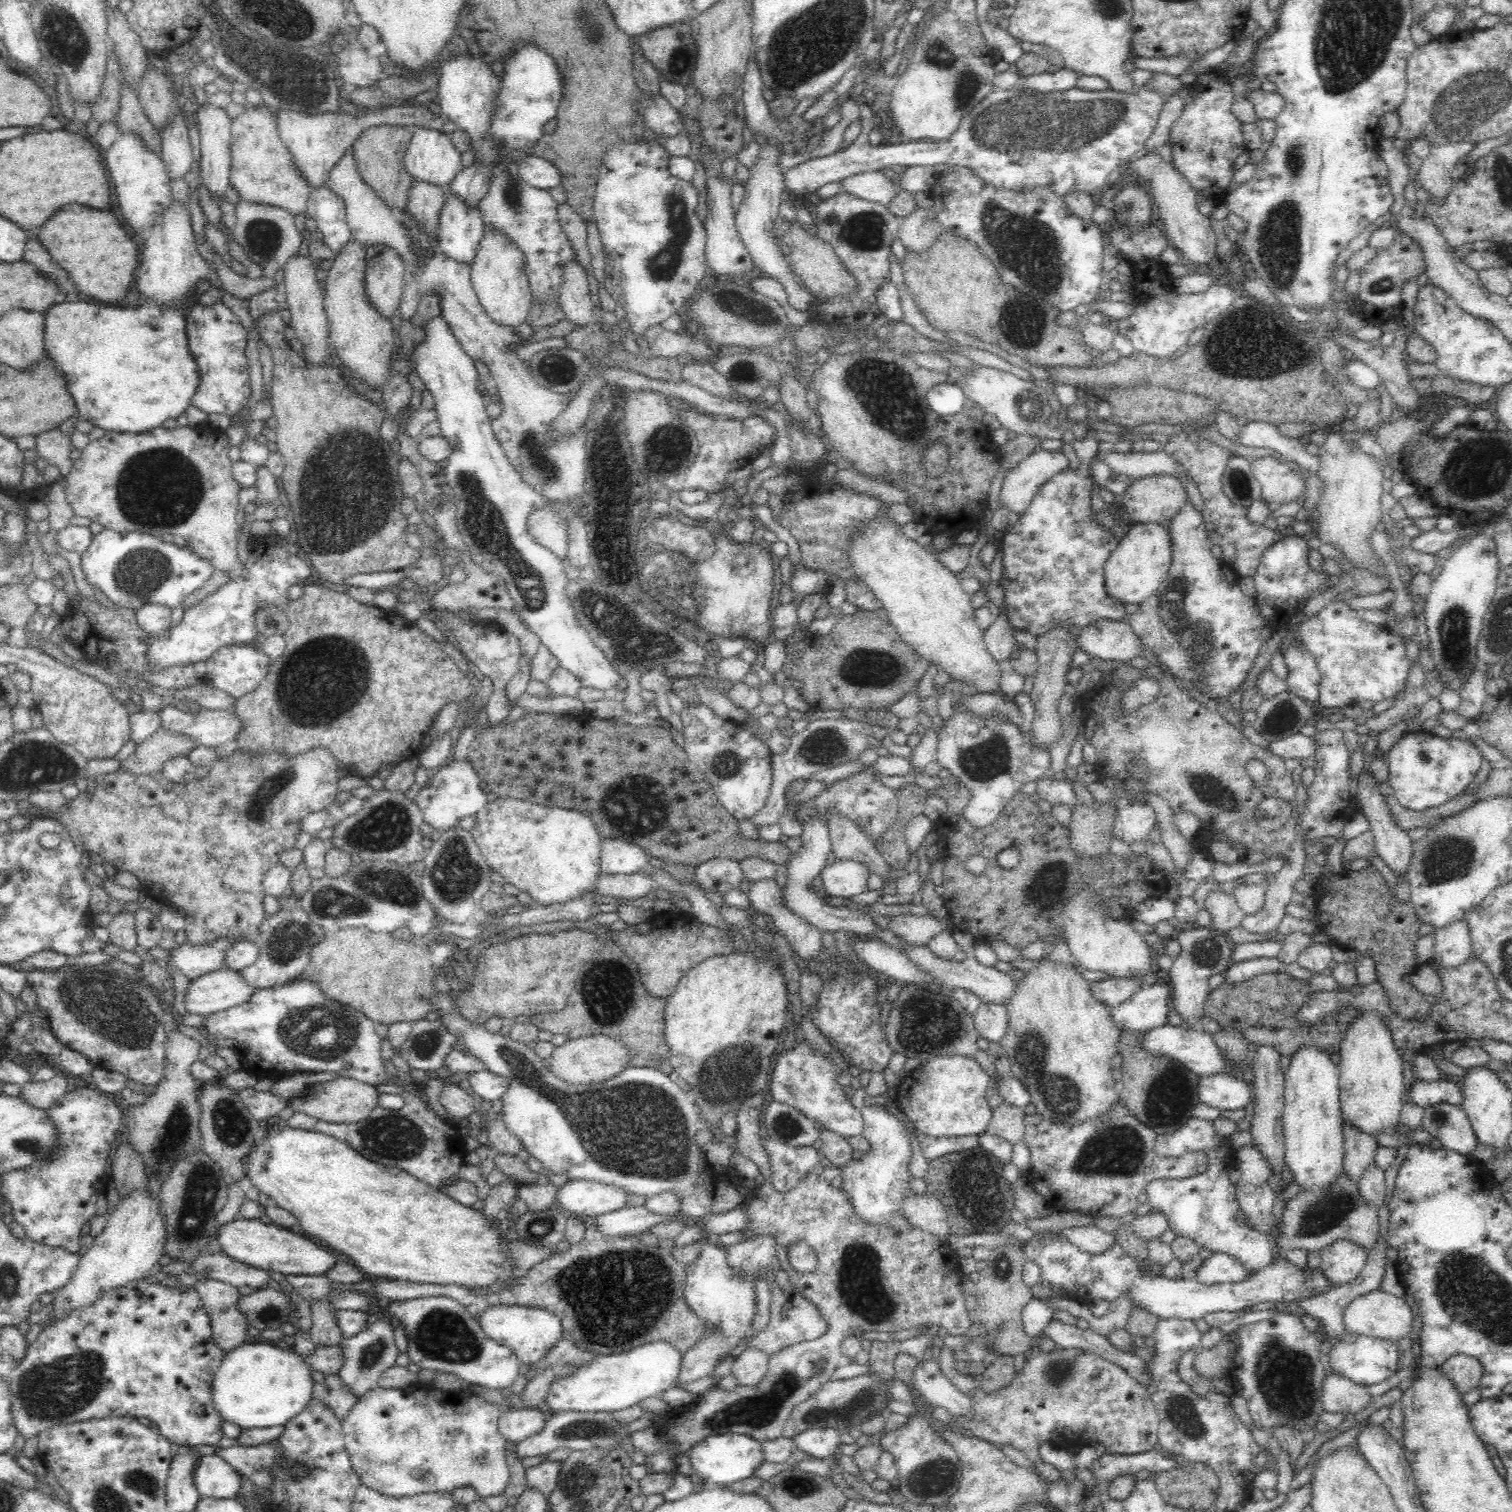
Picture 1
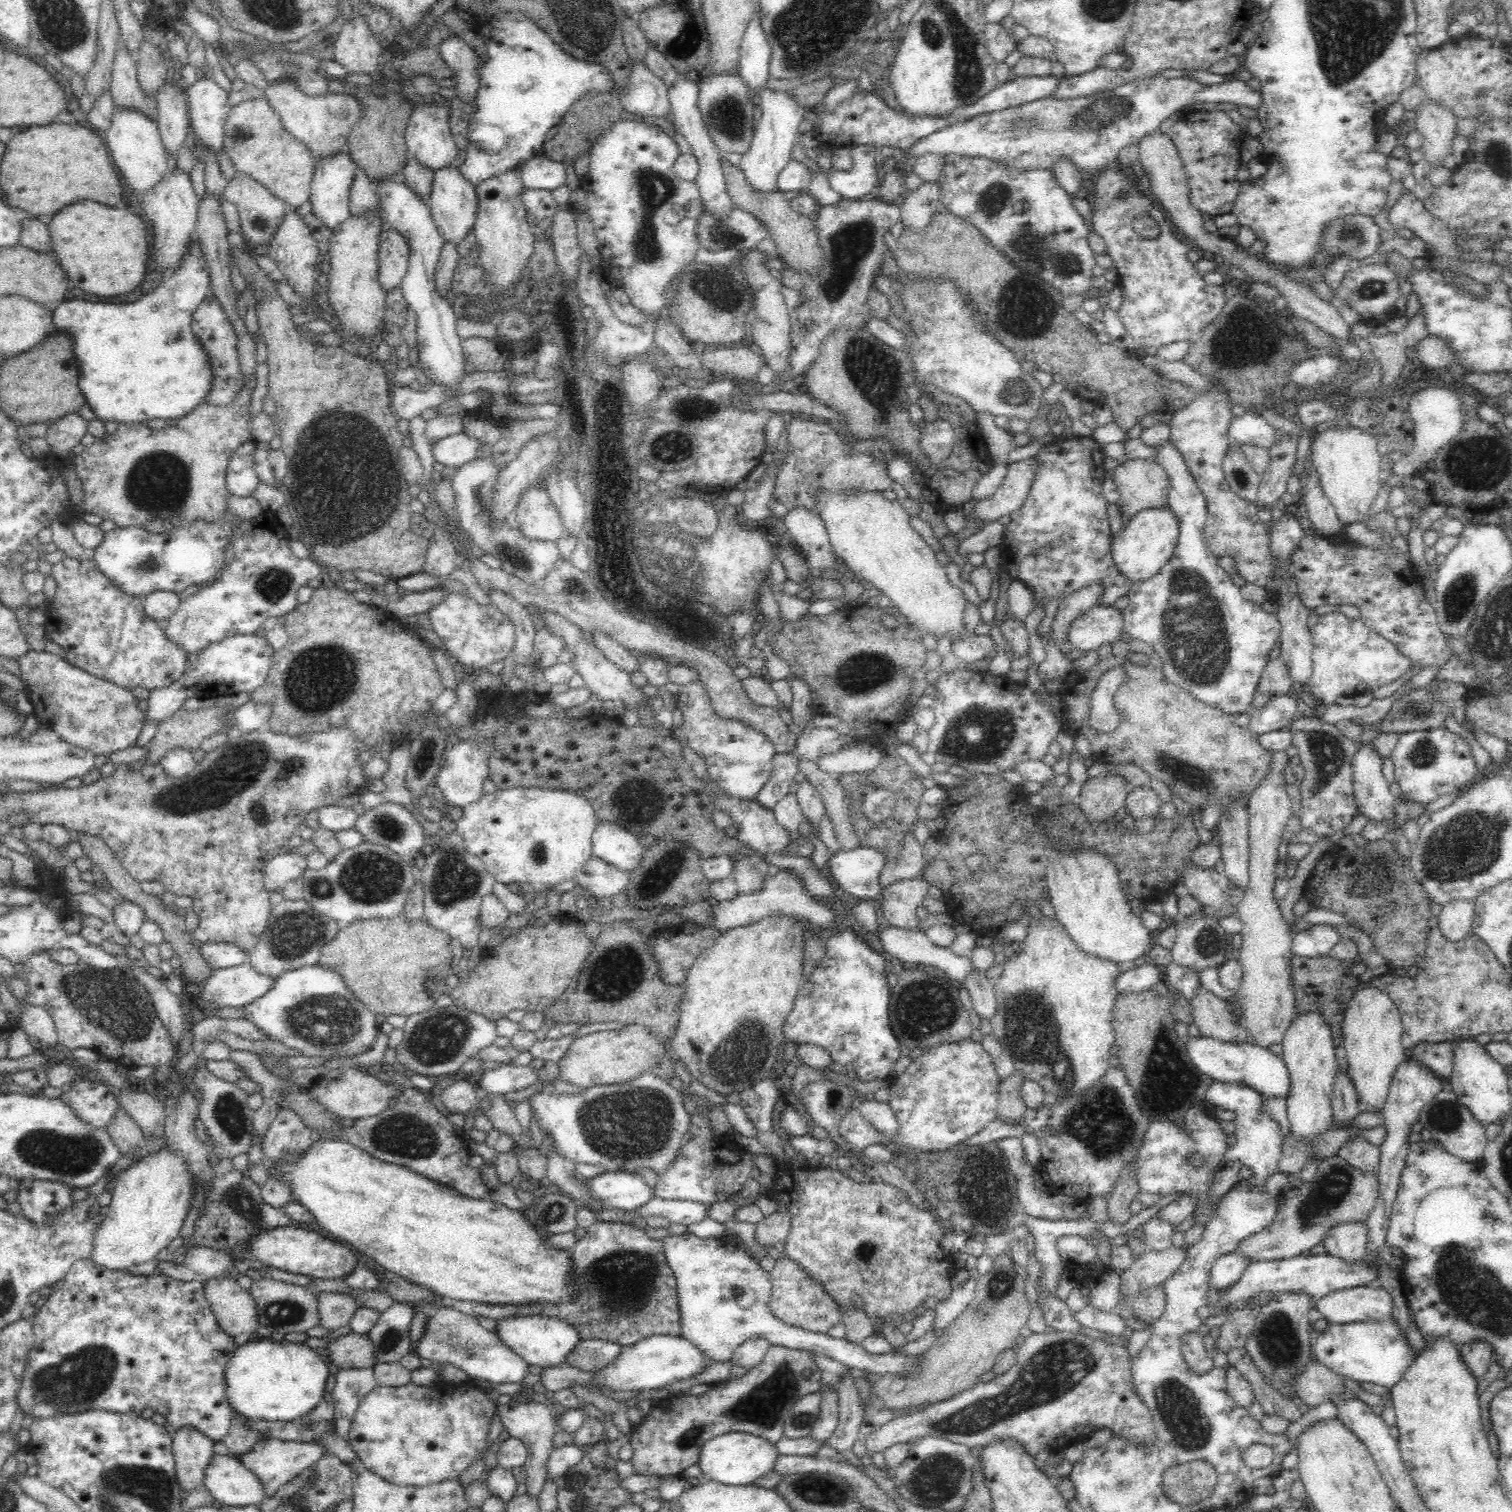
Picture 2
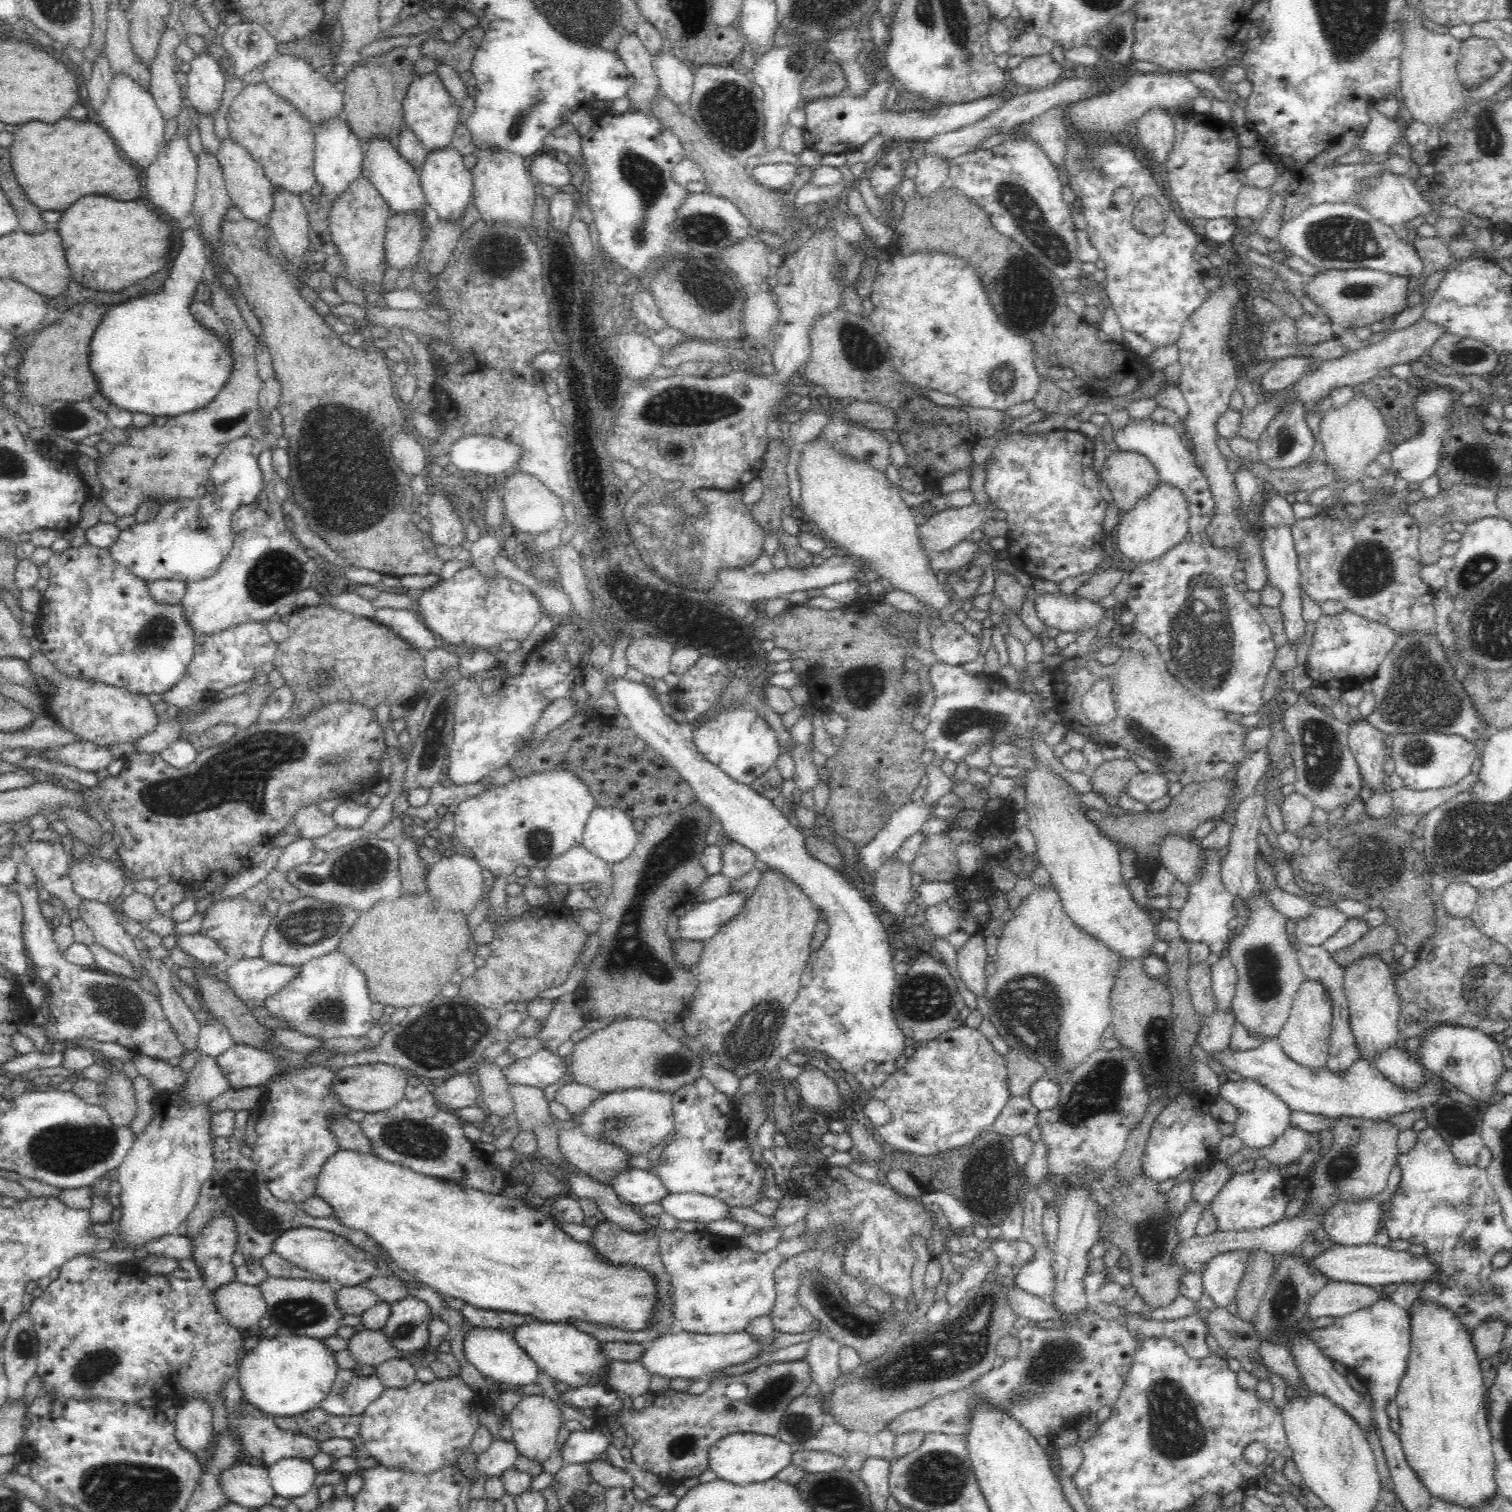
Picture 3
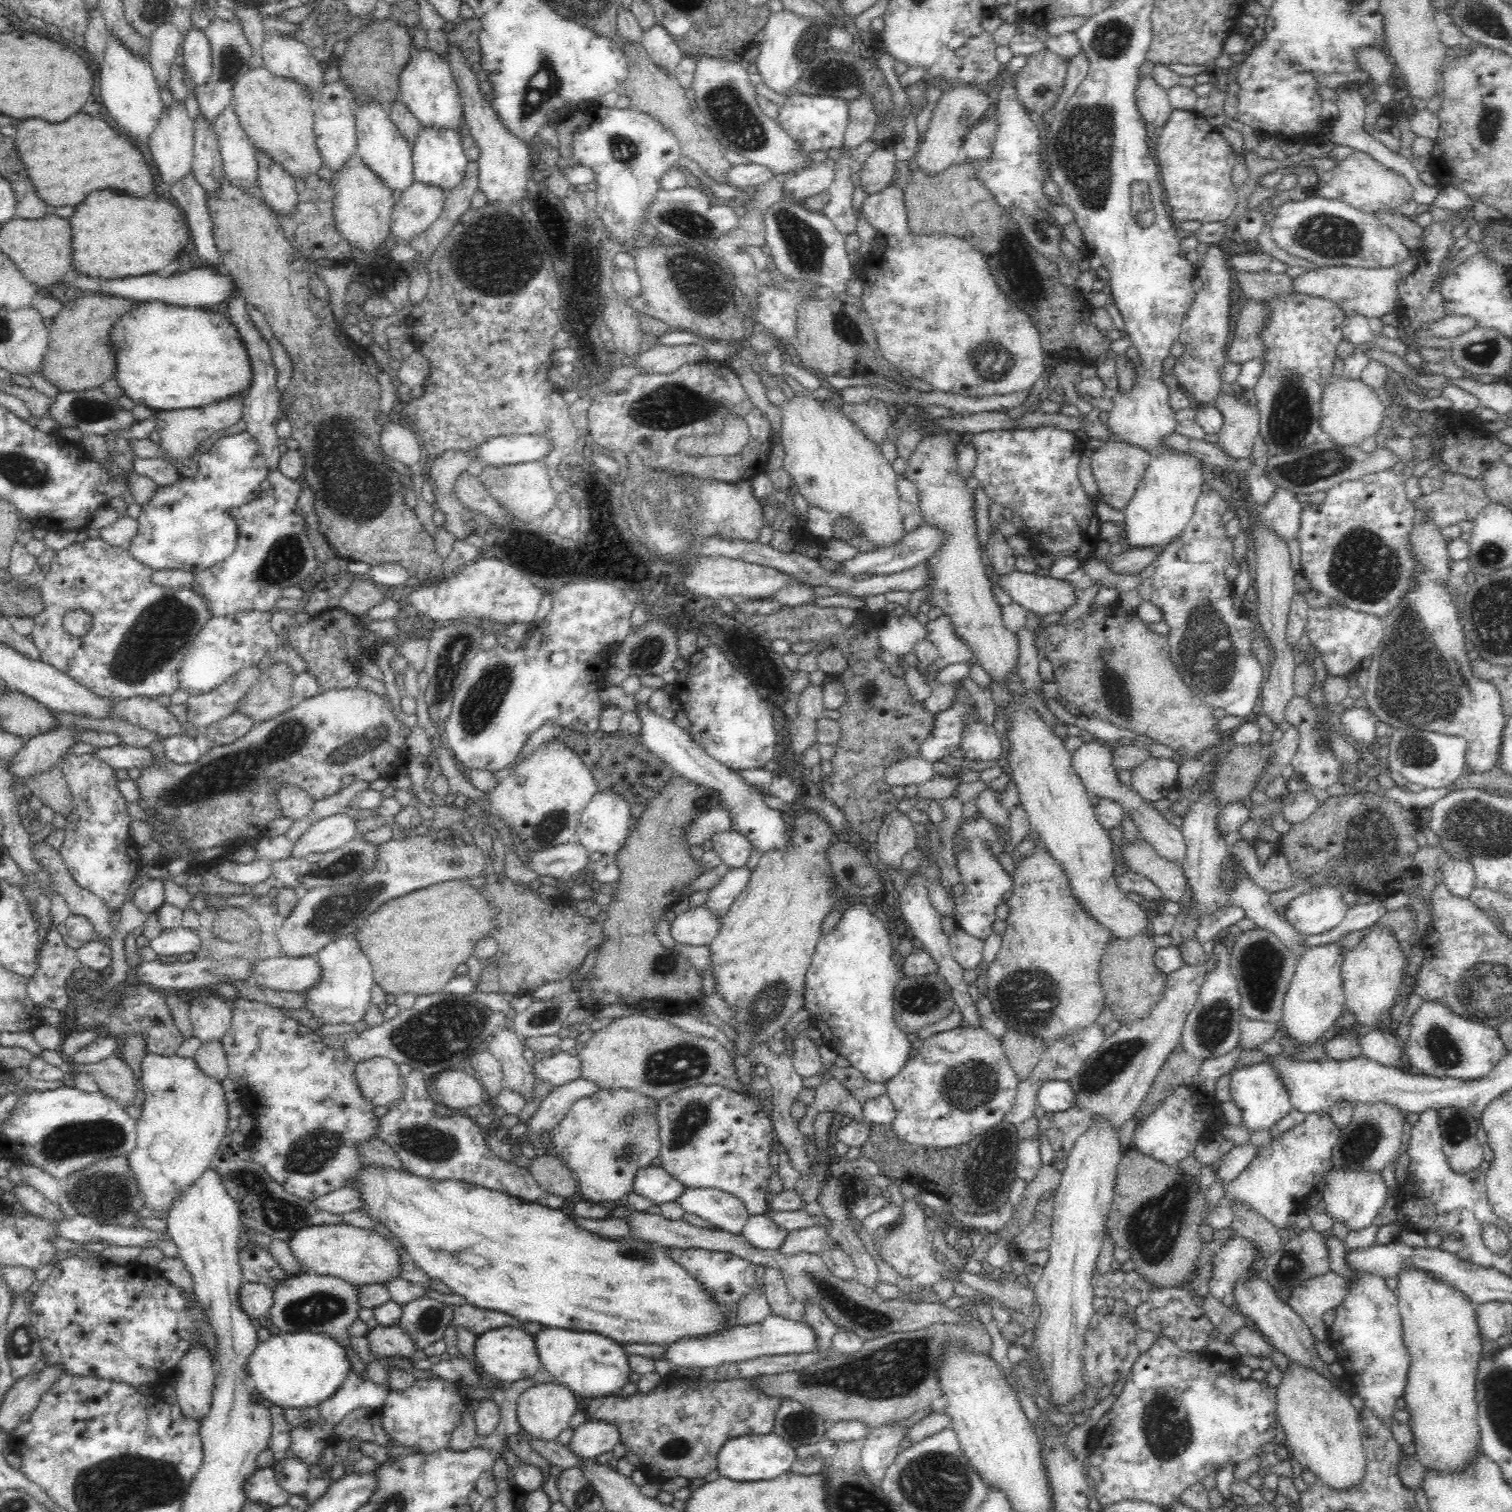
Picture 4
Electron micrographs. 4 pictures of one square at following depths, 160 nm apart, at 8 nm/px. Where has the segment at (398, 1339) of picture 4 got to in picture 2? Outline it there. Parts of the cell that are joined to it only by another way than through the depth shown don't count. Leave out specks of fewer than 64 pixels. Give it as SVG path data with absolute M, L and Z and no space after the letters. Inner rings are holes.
M346 1334L327 1344L329 1358L327 1366L336 1366L340 1370L350 1368L373 1367L375 1356L368 1336Z

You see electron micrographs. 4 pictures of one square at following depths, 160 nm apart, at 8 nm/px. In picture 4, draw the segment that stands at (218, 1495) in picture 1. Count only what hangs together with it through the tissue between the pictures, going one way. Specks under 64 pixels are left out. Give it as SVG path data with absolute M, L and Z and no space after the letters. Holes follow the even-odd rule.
M271 1467L257 1468L257 1470L242 1484L242 1491L246 1500L255 1503L269 1502L271 1506L286 1505L288 1493L276 1483Z

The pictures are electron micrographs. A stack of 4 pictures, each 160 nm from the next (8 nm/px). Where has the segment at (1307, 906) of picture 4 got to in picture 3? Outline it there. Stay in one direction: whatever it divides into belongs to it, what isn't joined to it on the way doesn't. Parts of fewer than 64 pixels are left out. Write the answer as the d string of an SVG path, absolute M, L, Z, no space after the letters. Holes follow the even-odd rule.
M1318 907L1318 910L1312 916L1295 922L1298 925L1298 928L1296 928L1298 942L1306 947L1320 947L1335 932L1343 928L1347 920L1347 916L1338 912L1334 907Z

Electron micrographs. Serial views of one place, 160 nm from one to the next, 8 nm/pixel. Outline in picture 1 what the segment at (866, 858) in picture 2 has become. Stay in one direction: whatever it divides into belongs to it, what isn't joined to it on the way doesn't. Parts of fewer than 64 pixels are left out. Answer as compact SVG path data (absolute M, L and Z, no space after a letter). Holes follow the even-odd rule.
M836 860L819 873L827 895L845 899L867 892L870 874L864 864L854 860Z

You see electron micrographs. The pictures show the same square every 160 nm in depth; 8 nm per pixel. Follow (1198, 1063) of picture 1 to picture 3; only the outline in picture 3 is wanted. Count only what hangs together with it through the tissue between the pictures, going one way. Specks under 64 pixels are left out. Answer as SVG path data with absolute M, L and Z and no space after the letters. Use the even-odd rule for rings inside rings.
M1277 1036L1265 1037L1263 1044L1257 1048L1248 1050L1233 1050L1230 1046L1220 1050L1220 1052L1209 1052L1210 1060L1217 1062L1222 1072L1230 1074L1232 1077L1240 1079L1252 1079L1260 1085L1266 1087L1271 1093L1282 1099L1282 1102L1288 1105L1288 1108L1292 1111L1309 1112L1310 1114L1321 1114L1326 1118L1339 1118L1341 1116L1358 1117L1361 1118L1364 1123L1372 1121L1387 1120L1389 1117L1401 1112L1408 1112L1408 1110L1414 1110L1414 1108L1428 1108L1432 1102L1438 1101L1438 1096L1442 1094L1453 1093L1455 1096L1459 1096L1454 1092L1452 1086L1447 1083L1434 1078L1428 1077L1423 1085L1417 1090L1408 1093L1398 1089L1396 1085L1392 1085L1386 1077L1372 1063L1364 1059L1355 1060L1341 1075L1336 1075L1327 1069L1325 1066L1319 1069L1308 1069L1304 1066L1298 1065L1298 1063L1291 1061L1284 1049L1280 1046Z

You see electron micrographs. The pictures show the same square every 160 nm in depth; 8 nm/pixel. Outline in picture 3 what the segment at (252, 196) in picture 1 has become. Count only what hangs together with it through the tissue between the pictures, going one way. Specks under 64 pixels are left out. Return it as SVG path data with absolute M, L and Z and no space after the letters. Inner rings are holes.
M266 83L243 85L239 95L231 102L226 114L228 134L234 143L244 147L250 156L262 166L266 179L274 187L280 187L292 194L300 195L308 192L315 184L314 159L315 159L315 133L312 123L306 121L286 99L278 97L270 91Z

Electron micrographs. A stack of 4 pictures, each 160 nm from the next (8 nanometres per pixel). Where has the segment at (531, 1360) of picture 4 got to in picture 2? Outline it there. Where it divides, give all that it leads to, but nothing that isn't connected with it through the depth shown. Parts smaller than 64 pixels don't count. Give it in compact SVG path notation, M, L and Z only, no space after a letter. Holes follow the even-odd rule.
M440 1304L435 1313L428 1315L424 1333L416 1346L420 1359L436 1362L442 1366L452 1364L469 1375L471 1383L485 1381L487 1384L518 1383L529 1374L529 1365L515 1354L495 1334L480 1326L475 1315L466 1315L454 1306Z

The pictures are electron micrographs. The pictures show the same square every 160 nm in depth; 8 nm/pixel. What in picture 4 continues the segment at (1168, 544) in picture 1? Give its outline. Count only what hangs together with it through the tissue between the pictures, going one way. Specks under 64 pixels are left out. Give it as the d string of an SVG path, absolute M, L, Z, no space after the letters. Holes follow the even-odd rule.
M1178 451L1176 454L1164 454L1164 456L1153 456L1148 463L1144 478L1138 483L1134 498L1124 510L1124 525L1121 536L1125 548L1162 548L1171 543L1188 526L1194 515L1197 499L1201 496L1202 474L1200 467L1194 458L1186 452Z

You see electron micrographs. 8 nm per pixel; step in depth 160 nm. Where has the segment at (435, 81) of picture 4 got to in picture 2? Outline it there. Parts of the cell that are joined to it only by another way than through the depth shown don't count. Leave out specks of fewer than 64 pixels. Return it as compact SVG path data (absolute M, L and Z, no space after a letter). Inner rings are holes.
M428 97L425 104L413 107L407 129L405 130L405 145L407 154L416 157L416 163L428 168L431 172L438 172L444 168L457 165L459 148L448 126L450 110L439 106L431 97Z

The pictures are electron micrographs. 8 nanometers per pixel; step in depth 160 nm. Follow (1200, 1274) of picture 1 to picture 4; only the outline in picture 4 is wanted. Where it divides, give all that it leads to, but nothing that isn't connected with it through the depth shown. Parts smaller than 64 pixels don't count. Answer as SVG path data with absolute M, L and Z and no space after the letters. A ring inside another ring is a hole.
M1246 1238L1227 1240L1210 1258L1211 1275L1208 1278L1209 1293L1225 1307L1235 1305L1235 1284L1246 1278L1252 1260L1256 1256L1254 1245Z

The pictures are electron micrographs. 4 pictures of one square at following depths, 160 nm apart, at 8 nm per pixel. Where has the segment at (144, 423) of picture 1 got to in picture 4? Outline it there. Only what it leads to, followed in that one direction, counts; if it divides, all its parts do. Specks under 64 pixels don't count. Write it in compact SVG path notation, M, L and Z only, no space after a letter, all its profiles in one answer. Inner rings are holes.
M161 300L140 302L116 320L108 332L108 341L115 356L114 379L134 405L154 411L192 409L249 392L253 371L248 353L240 333L225 314L204 310L196 313L193 308Z

